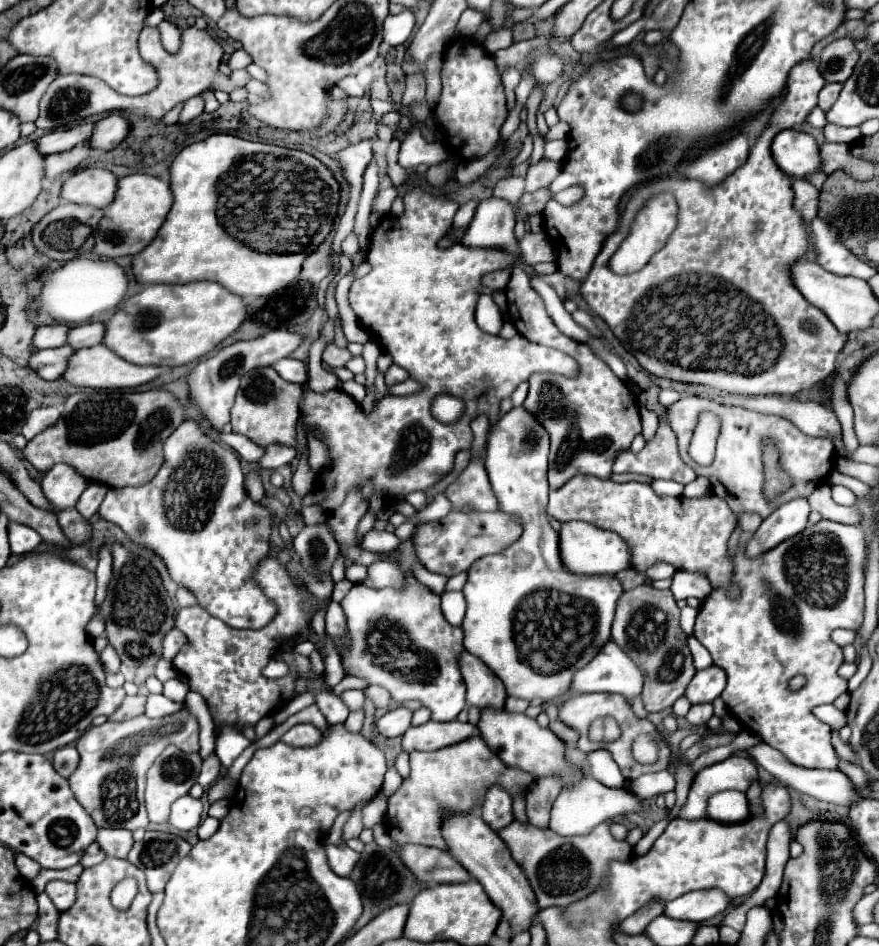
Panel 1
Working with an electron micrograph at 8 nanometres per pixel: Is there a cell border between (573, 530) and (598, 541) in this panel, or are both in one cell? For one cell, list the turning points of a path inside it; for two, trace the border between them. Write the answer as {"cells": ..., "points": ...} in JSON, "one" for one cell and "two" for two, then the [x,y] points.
{"cells":"one","points":[[585,533]]}

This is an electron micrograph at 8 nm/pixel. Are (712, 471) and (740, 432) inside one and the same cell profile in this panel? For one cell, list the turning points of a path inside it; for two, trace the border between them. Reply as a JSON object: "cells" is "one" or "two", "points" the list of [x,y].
{"cells":"one","points":[[737,457]]}

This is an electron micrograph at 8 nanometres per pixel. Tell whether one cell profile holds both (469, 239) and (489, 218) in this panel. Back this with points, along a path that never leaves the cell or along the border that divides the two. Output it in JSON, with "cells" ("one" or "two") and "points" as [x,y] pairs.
{"cells":"one","points":[[480,229]]}

